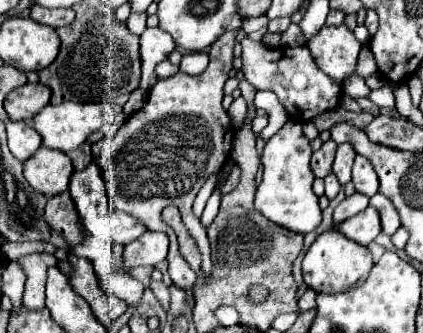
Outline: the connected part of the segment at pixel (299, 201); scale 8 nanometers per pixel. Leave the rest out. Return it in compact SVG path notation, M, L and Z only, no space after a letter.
M288 119L286 125L266 143L262 153L262 167L264 179L256 189L254 205L256 209L270 219L272 223L286 227L296 233L310 233L316 231L322 223L322 211L318 207L318 195L312 191L312 167L310 167L312 149L308 139L302 133L300 123Z

